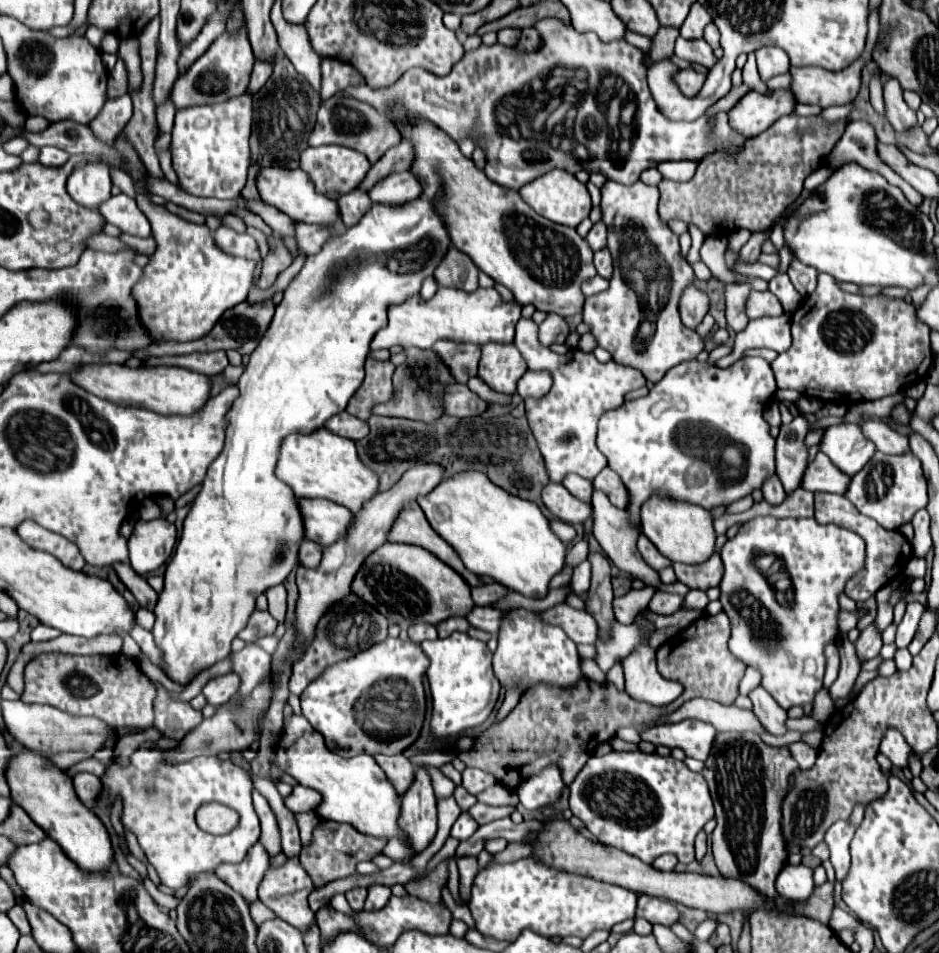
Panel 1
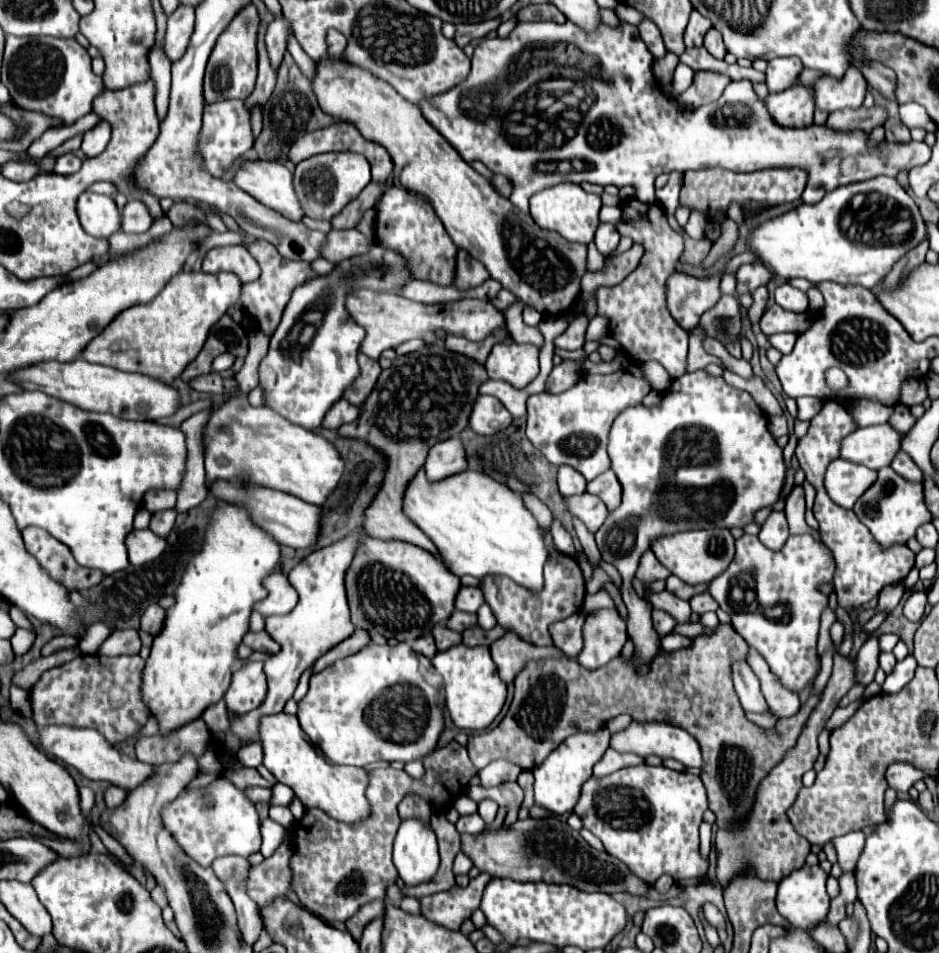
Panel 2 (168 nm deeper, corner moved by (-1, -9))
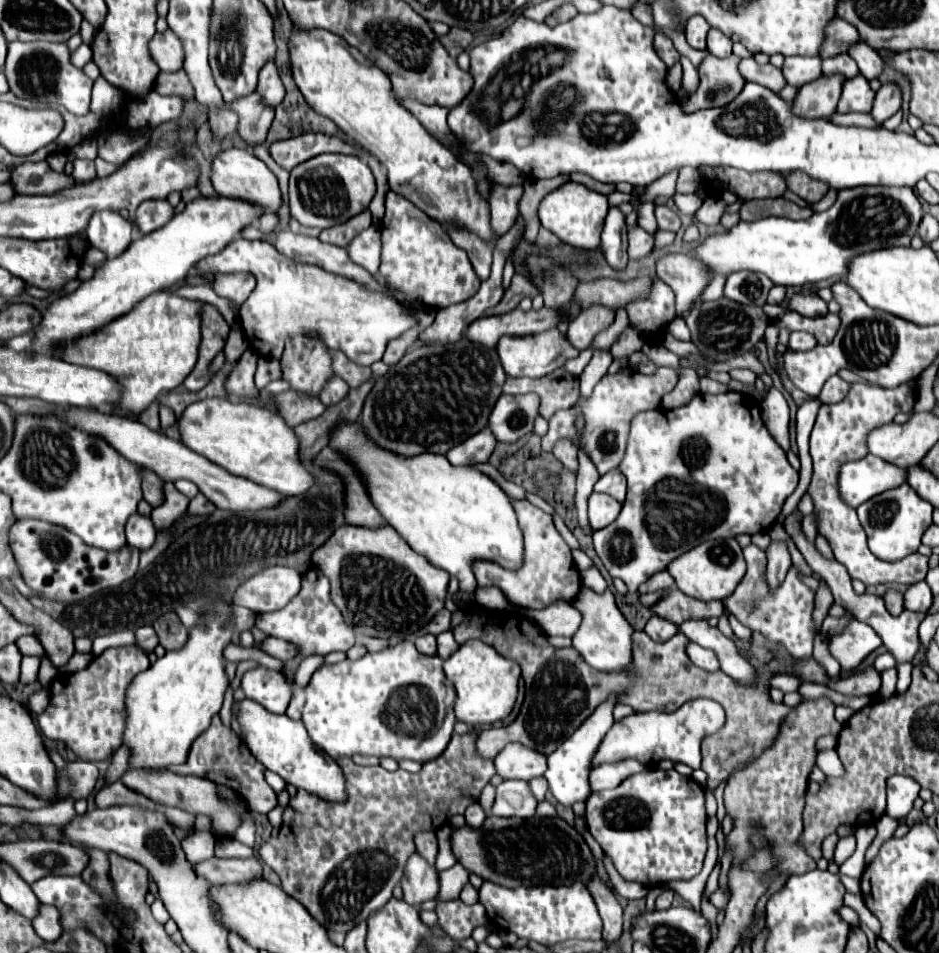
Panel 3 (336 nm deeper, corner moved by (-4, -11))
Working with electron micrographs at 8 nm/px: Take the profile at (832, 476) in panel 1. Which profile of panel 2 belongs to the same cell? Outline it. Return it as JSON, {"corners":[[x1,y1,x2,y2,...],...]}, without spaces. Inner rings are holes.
{"corners":[[837,458,827,468,825,490,835,504,853,508,859,496,863,496,863,492,871,488,875,476,877,472,871,468,863,468,863,464,851,464,849,460]]}

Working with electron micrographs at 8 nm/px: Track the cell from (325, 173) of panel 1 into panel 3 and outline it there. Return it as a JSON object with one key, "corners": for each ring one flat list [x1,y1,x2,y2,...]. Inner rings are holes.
{"corners":[[320,154,304,164,298,164,290,172,290,218,296,218,302,226,324,230,366,210,374,192,374,174,360,158,346,154]]}

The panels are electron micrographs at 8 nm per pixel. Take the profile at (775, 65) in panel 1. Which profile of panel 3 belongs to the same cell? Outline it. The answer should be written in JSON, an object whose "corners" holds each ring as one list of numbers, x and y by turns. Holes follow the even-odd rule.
{"corners":[[790,56,784,60,782,74,786,78,786,84,790,86,804,86,816,78,820,78,822,60,820,58,802,58,802,56]]}

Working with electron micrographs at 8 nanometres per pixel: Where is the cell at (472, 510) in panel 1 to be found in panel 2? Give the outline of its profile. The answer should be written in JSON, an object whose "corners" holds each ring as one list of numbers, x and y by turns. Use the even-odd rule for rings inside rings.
{"corners":[[421,468,415,480,407,484,407,494,403,494,403,512,407,512,407,518,413,520,415,526,419,526,429,536,443,564,455,576,469,574,475,578,483,578,485,574,503,574,533,592,543,588,543,564,547,562,547,548,543,544,537,520,525,508,517,492,511,492,505,484,491,480,491,476,481,472,465,470,455,476,449,476,447,480,433,482,427,480]]}

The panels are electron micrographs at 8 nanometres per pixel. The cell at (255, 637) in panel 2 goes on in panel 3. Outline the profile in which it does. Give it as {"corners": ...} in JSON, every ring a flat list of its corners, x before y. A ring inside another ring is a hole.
{"corners":[[274,636,264,638,264,640,262,640,262,642,258,642,256,646,258,646,262,652,266,652,266,654,270,654,270,656,278,658,278,660,294,658,294,654,296,654,296,650,294,650,294,646,292,646,290,642,280,640,280,638,274,638]]}

